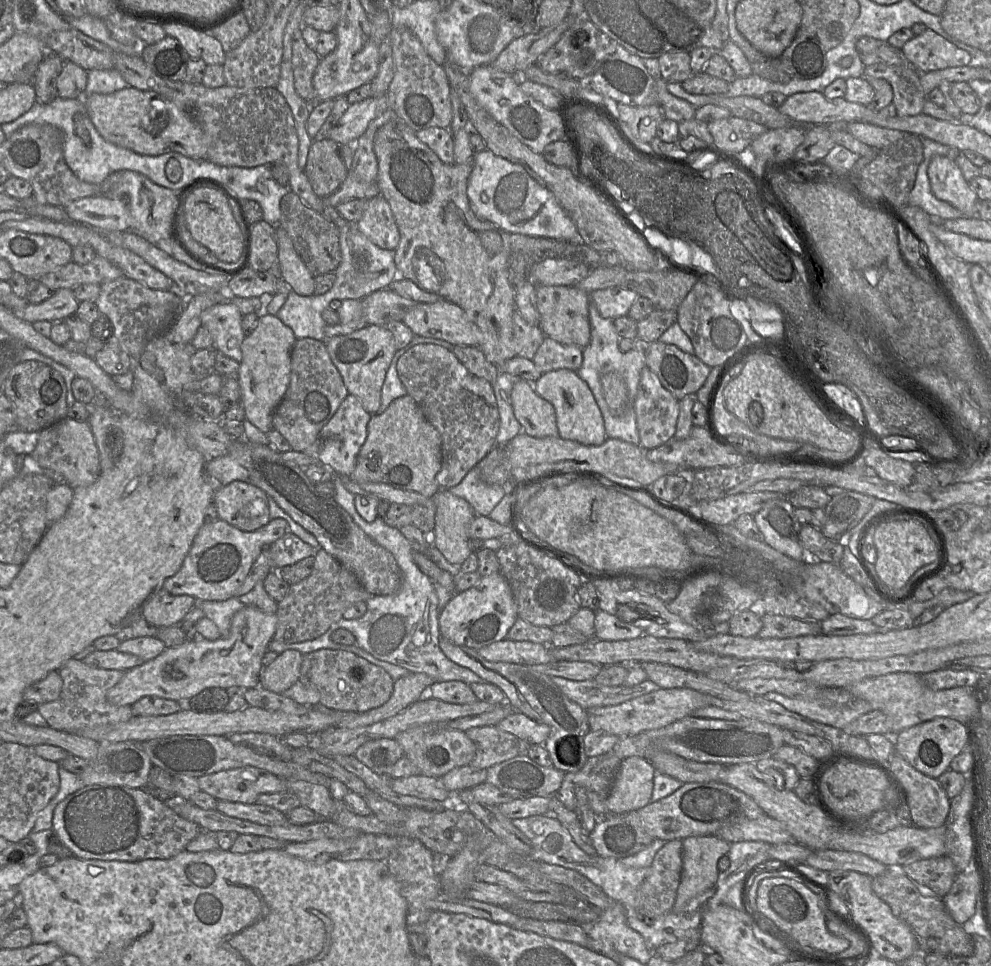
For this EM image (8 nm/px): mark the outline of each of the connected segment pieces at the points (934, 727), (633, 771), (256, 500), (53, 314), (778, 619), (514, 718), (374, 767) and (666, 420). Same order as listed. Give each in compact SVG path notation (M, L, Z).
M937 717L898 732L893 737L894 751L922 774L938 779L950 769L952 760L966 747L971 731L965 724L948 717Z
M624 758L607 799L609 812L614 815L627 815L648 805L651 802L656 773L645 758Z
M243 481L217 487L213 502L220 520L244 532L255 531L271 520L268 495Z
M61 288L56 290L52 297L39 304L28 303L23 309L11 311L16 317L29 323L37 321L50 321L55 323L74 315L79 303L71 289Z
M761 614L761 638L793 638L821 634L820 623L803 621L781 615Z
M517 710L499 722L496 727L530 744L544 745L550 734L548 725L538 723Z
M376 739L360 746L354 756L373 772L387 776L404 751L395 739Z
M645 366L640 373L633 408L639 446L656 448L673 438L679 414L679 400L665 389L658 377Z

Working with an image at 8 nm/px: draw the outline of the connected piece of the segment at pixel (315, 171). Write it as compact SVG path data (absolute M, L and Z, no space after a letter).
M330 139L313 141L304 171L321 198L333 194L350 172L340 155L340 145Z

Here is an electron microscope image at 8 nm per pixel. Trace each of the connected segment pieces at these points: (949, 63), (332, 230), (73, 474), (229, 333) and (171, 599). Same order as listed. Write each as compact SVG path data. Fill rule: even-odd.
M931 29L907 41L901 48L920 73L969 66L972 56Z
M289 191L280 201L281 217L278 225L290 237L295 251L314 277L335 272L342 260L340 233L331 220L307 206L298 195Z
M65 417L42 429L32 457L41 467L61 474L62 482L72 489L93 484L100 474L99 452L87 421L78 422Z
M233 303L214 305L201 314L201 326L211 334L213 348L238 363L242 361L241 344L246 337L242 330L242 318L242 313ZM233 337L237 343L229 347L228 341Z
M162 588L144 607L142 617L158 628L180 625L198 601L189 595L172 595Z

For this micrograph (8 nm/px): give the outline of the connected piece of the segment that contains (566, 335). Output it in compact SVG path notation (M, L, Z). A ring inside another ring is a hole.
M535 285L539 327L545 336L581 349L590 342L589 294L577 286Z

